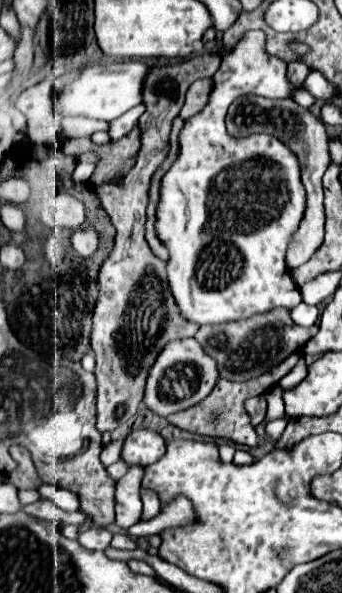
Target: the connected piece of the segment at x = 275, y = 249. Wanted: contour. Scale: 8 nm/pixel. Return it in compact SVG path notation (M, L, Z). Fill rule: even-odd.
M247 31L245 37L237 41L235 51L223 57L219 71L213 75L213 83L215 87L207 107L195 117L187 119L179 135L181 153L161 181L161 201L157 207L155 225L159 239L171 253L167 261L167 275L175 301L183 311L183 317L199 325L237 321L255 313L271 311L275 307L295 307L301 303L299 287L293 283L285 265L285 253L307 207L299 159L283 141L263 133L253 137L231 137L225 129L227 109L239 95L283 99L291 89L285 77L285 61L279 61L265 51L265 33ZM269 163L279 163L281 169L277 177L273 177L269 171Z

